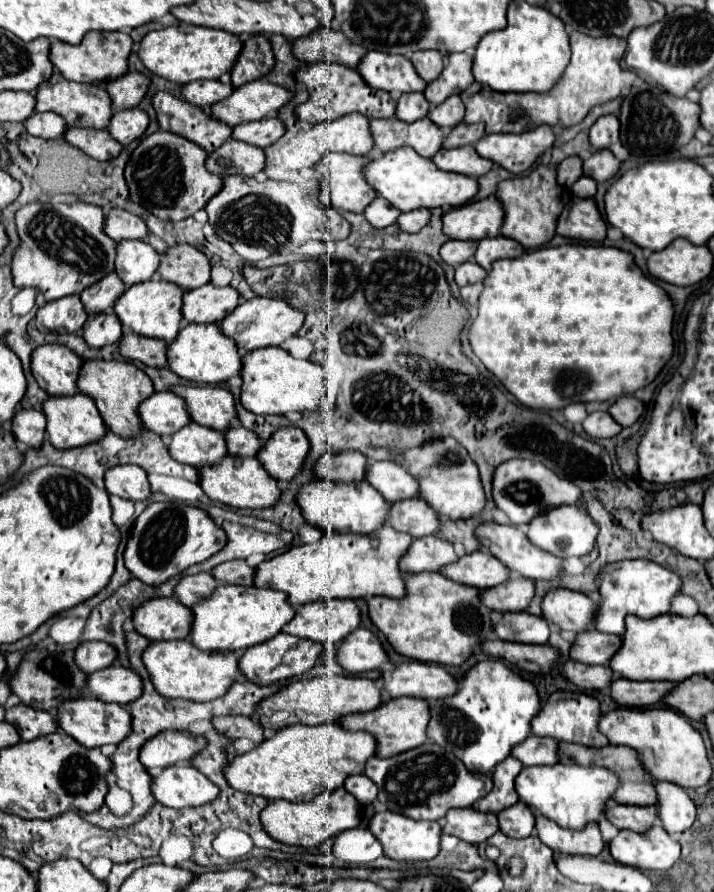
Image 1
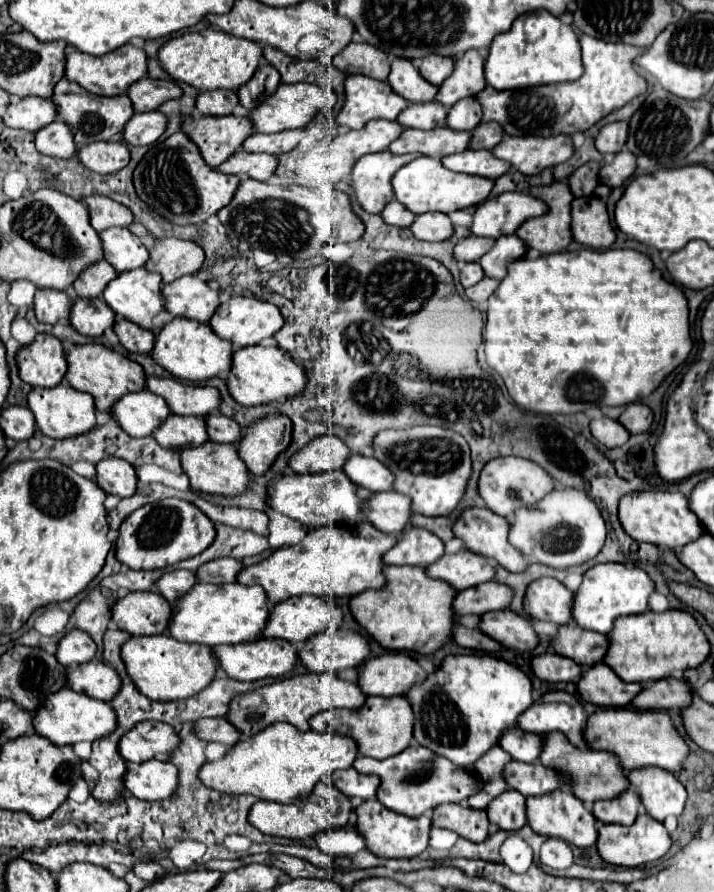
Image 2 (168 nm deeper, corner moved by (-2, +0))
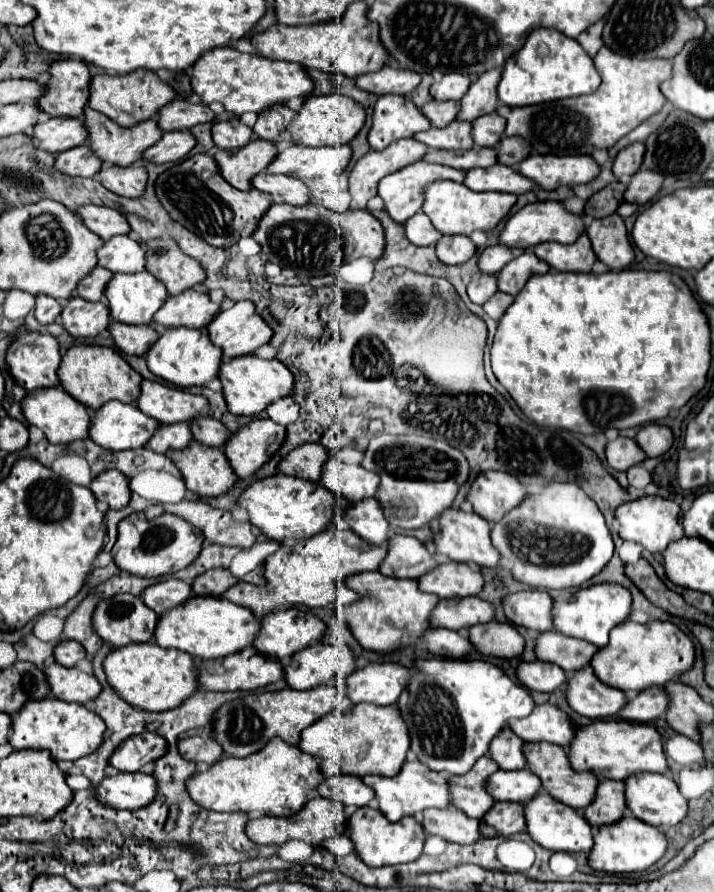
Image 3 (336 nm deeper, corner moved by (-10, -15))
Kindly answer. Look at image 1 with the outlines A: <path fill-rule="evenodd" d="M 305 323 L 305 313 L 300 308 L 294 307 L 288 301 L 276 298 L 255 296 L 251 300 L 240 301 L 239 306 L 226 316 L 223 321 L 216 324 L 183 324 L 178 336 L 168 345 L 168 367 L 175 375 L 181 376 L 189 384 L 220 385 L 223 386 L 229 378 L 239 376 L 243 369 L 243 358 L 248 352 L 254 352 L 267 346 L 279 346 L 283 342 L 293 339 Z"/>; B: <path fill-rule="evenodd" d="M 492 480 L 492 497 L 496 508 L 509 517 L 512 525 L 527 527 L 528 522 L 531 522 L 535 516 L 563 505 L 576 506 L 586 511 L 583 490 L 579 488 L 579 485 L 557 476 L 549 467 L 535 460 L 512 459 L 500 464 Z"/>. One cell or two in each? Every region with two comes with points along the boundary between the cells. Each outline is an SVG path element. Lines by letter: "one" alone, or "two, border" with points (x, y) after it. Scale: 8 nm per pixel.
A: two, border (220, 323), (220, 329), (234, 341), (241, 356)
B: one

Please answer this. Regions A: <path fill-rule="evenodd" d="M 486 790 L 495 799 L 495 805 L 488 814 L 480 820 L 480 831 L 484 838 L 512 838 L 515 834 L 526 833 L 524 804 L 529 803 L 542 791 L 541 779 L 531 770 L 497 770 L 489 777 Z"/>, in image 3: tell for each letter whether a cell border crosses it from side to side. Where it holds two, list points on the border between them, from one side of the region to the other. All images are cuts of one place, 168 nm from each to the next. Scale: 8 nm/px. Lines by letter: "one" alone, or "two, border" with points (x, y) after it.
A: two, border (495, 802), (497, 800), (516, 801), (523, 804)

